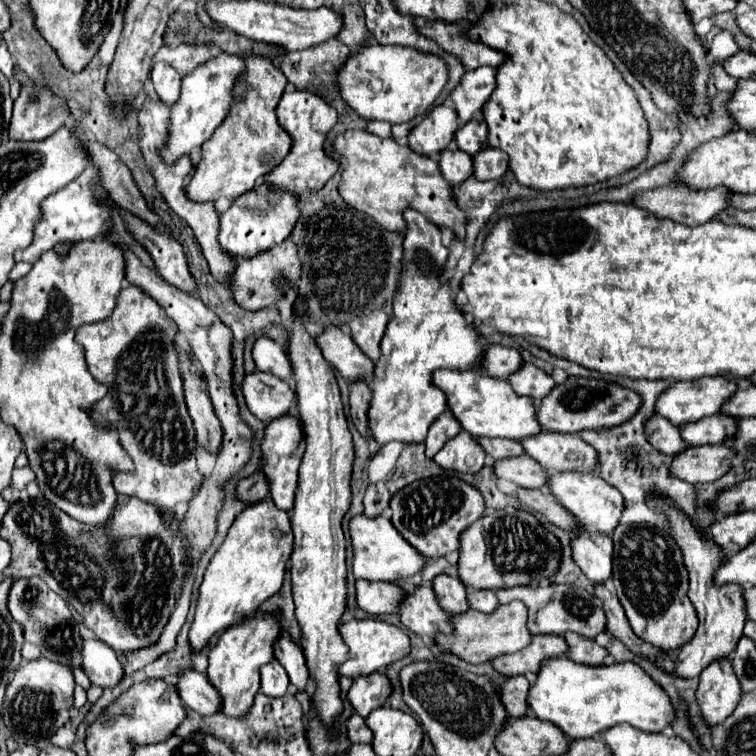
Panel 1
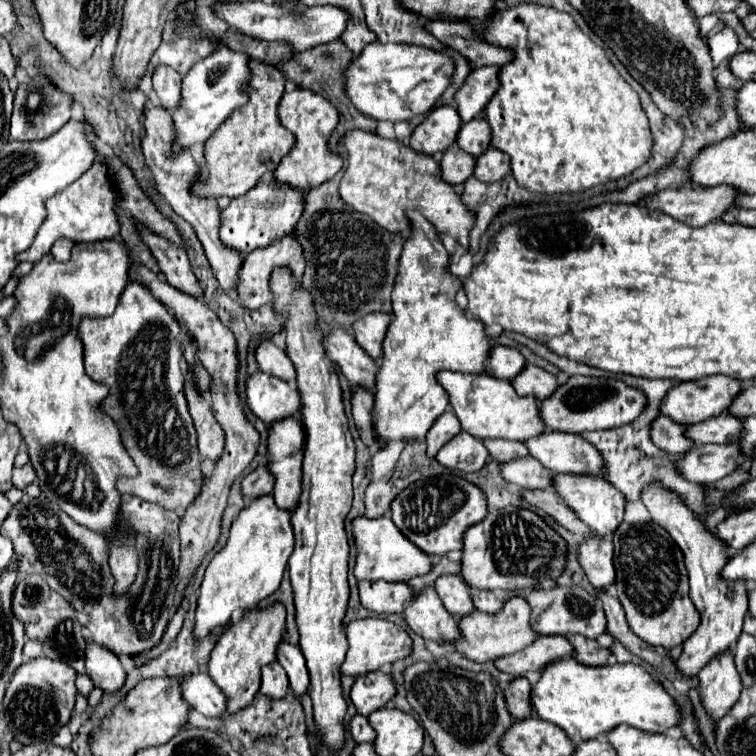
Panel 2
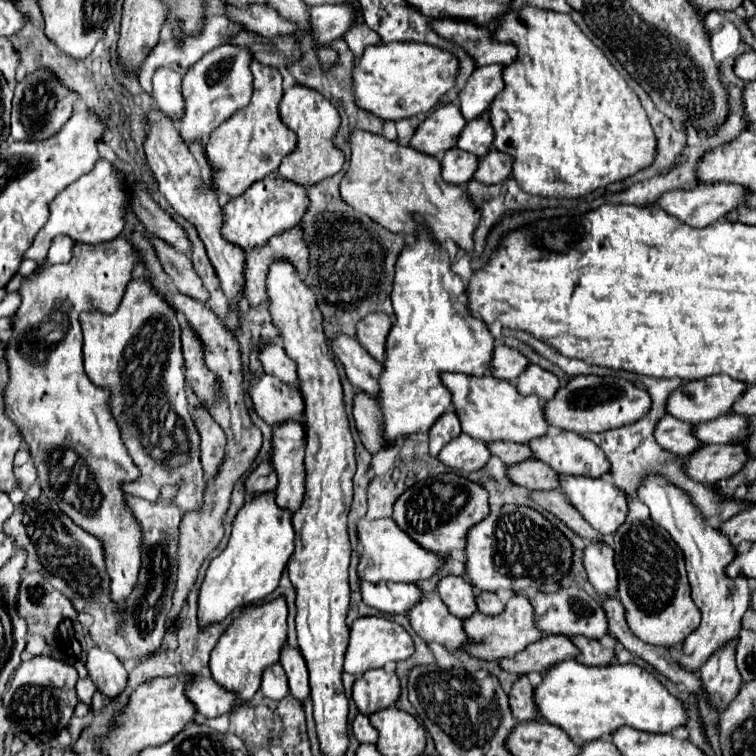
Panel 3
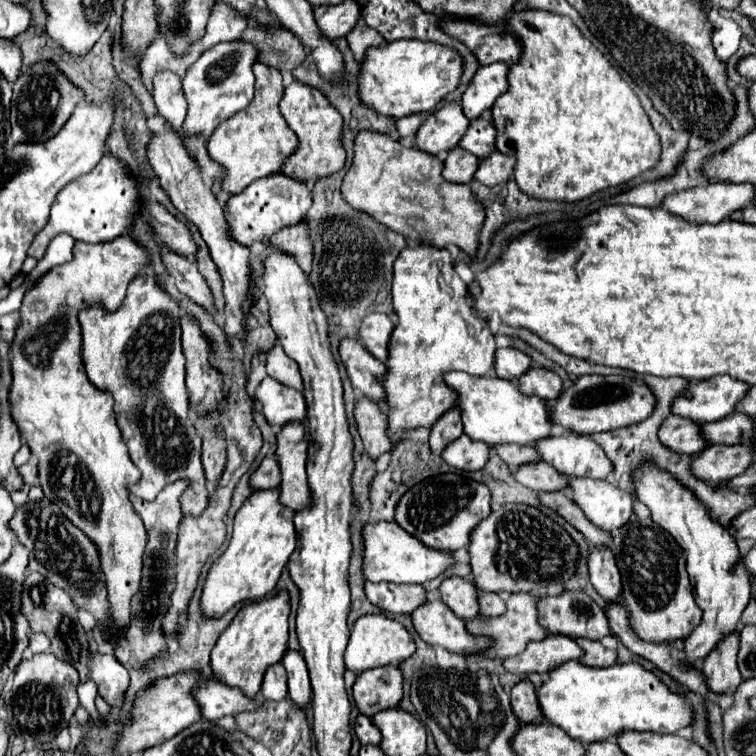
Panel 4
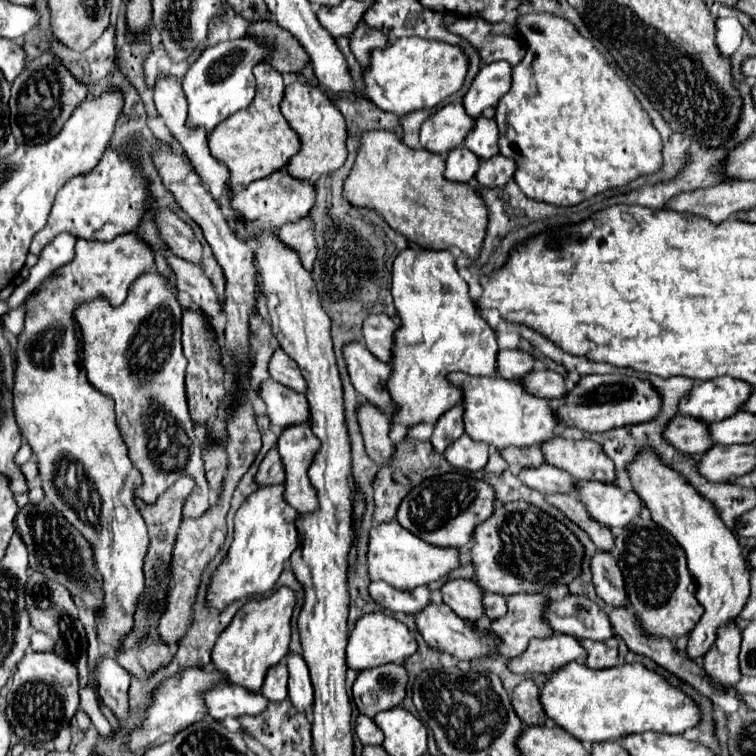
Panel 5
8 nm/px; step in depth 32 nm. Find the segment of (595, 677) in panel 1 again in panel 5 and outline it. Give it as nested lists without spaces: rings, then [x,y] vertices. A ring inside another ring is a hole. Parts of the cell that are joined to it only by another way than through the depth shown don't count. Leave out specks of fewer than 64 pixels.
[[[578,662],[566,664],[548,678],[540,690],[540,700],[548,718],[556,724],[566,724],[564,730],[580,742],[620,740],[646,730],[682,734],[700,722],[700,706],[684,690],[638,662],[606,670],[592,670]]]

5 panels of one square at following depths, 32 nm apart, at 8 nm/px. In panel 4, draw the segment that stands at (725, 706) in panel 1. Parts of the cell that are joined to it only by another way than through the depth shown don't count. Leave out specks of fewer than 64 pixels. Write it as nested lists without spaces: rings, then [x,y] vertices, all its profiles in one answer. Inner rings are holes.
[[[732,632],[732,636],[728,636],[728,640],[720,640],[720,644],[716,644],[716,648],[708,654],[708,660],[704,660],[702,672],[712,692],[730,694],[742,682],[736,656],[738,646],[740,646],[740,634]]]

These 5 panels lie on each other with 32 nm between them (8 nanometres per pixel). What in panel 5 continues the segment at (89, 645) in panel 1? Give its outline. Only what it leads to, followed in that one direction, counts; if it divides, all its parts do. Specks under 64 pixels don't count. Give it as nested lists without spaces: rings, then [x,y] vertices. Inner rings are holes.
[[[104,658],[98,662],[96,678],[100,684],[100,696],[104,704],[112,710],[112,714],[120,722],[126,722],[130,716],[130,704],[128,704],[130,674],[114,658]]]

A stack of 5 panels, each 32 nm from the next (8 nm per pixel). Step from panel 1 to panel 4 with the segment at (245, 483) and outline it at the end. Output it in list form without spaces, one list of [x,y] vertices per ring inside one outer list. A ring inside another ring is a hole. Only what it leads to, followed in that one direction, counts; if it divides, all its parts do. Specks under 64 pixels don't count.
[[[268,454],[262,464],[258,466],[258,470],[252,474],[250,478],[252,488],[256,490],[264,490],[264,488],[274,488],[280,486],[280,466],[276,464],[276,454]]]

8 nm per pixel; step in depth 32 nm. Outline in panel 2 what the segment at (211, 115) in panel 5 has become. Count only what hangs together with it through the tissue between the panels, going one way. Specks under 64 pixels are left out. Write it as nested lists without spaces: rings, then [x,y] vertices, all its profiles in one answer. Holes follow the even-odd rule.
[[[220,46],[214,52],[210,52],[210,56],[194,64],[192,70],[182,78],[182,106],[172,116],[176,126],[174,152],[178,152],[180,148],[190,148],[192,144],[204,144],[210,138],[210,134],[230,116],[232,110],[248,102],[248,60],[248,54]]]

